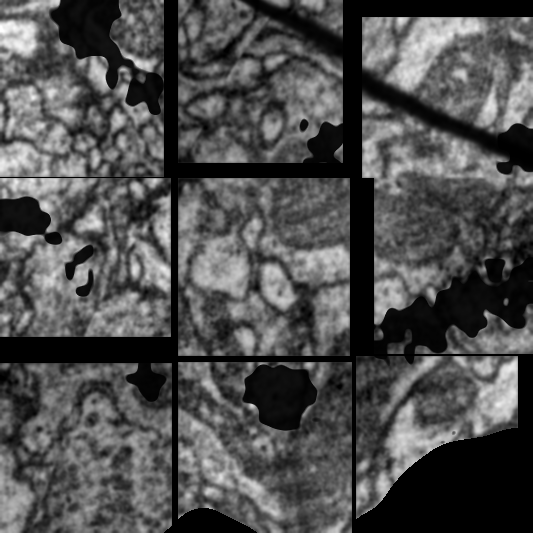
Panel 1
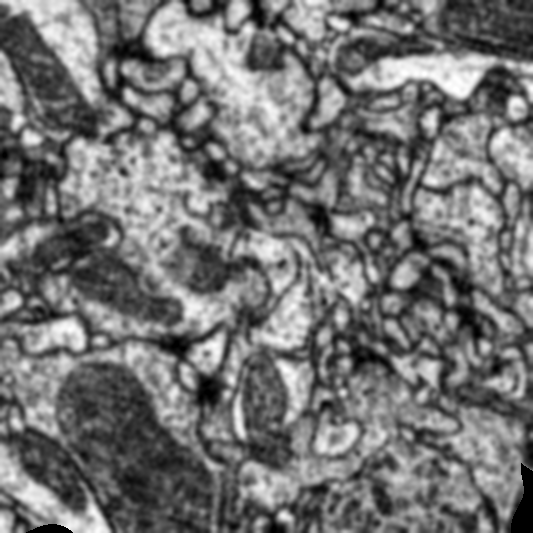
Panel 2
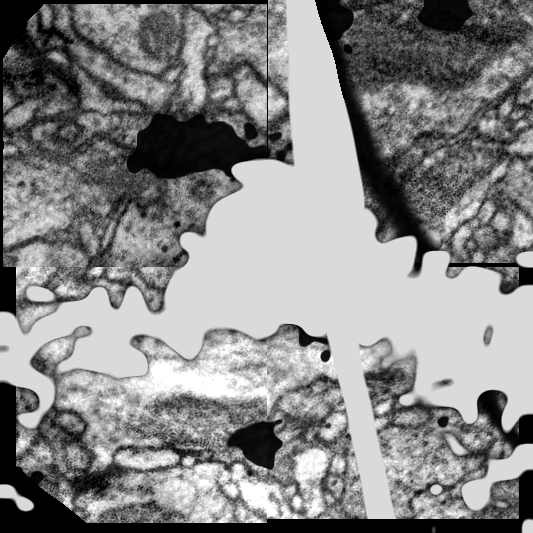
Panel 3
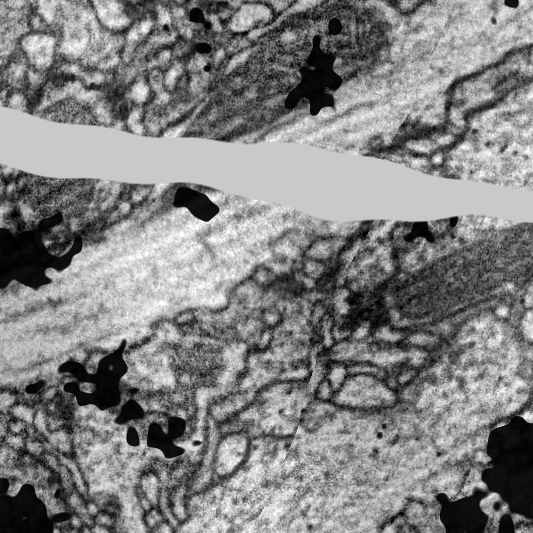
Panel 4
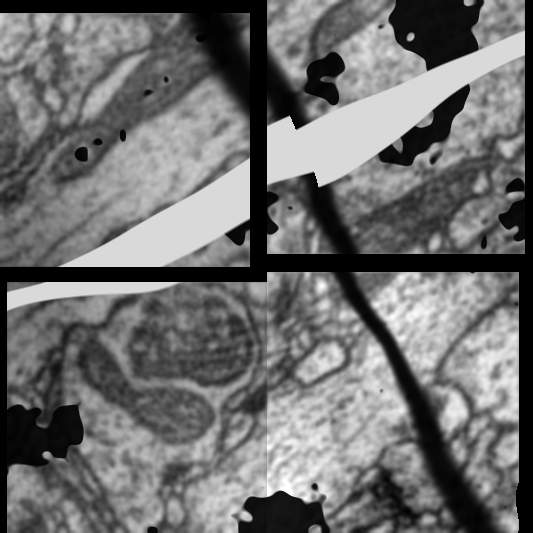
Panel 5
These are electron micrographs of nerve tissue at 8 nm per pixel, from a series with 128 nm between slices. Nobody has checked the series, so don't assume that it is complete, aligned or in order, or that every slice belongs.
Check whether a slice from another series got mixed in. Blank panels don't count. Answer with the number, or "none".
none

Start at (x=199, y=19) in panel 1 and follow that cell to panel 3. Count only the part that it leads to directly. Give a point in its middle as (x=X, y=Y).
(x=147, y=460)

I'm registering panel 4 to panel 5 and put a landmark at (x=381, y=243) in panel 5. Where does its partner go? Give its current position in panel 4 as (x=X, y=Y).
(x=455, y=283)

